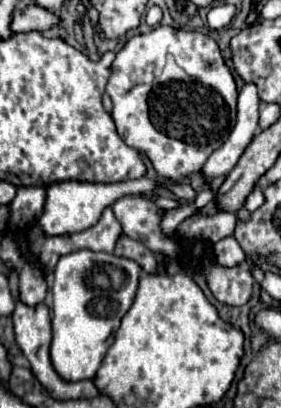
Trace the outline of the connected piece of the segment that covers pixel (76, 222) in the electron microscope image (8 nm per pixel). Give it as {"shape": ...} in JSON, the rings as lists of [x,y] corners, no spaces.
{"shape":[[[147,177],[135,179],[135,181],[121,181],[121,183],[87,183],[87,181],[61,181],[61,183],[51,183],[46,187],[46,201],[43,214],[38,223],[43,227],[45,235],[67,235],[67,233],[79,233],[83,229],[89,229],[95,225],[103,213],[103,209],[123,195],[137,195],[137,193],[151,193],[157,181],[151,181]]]}

